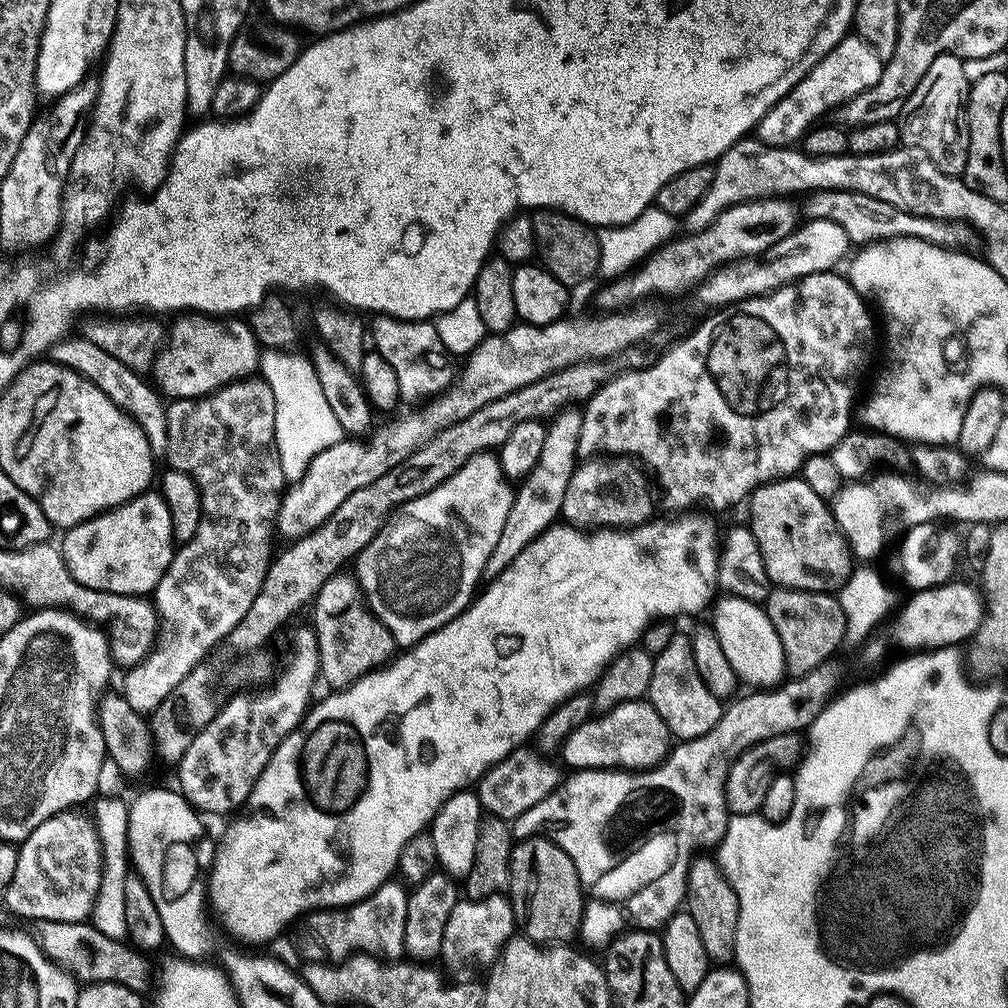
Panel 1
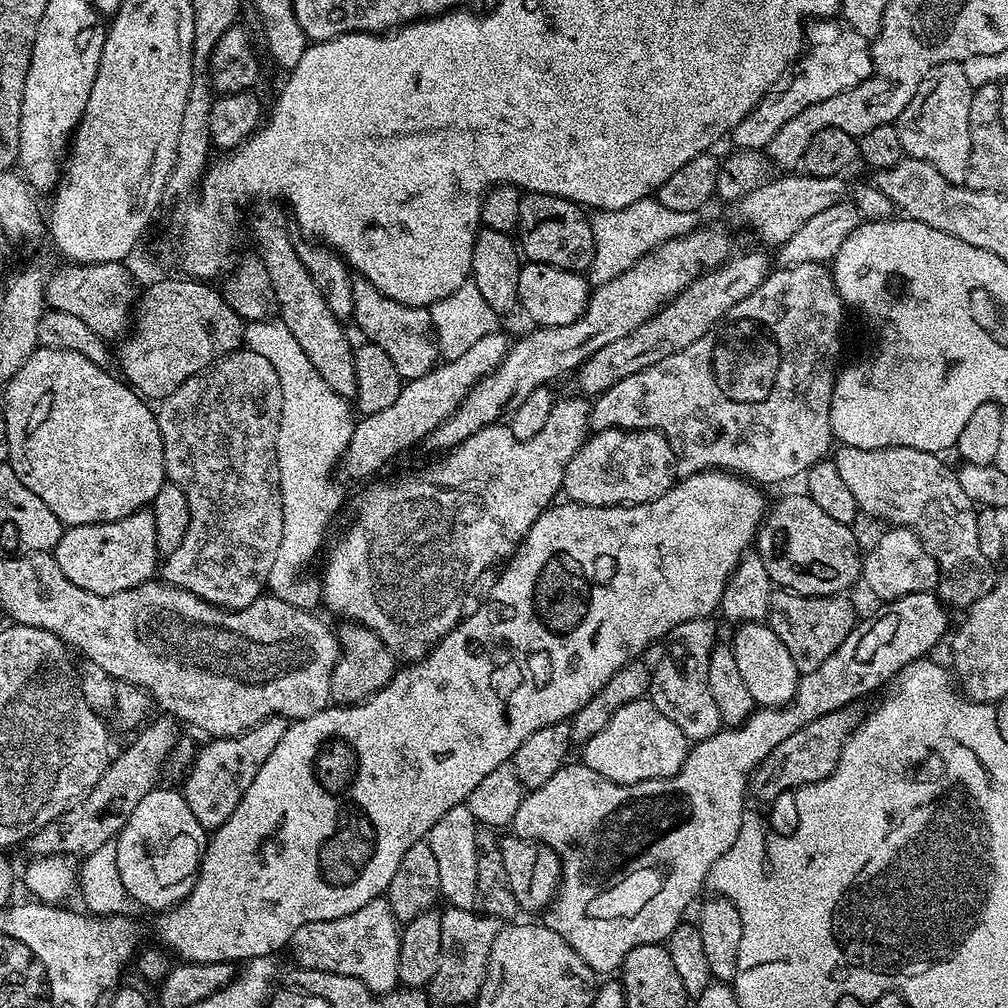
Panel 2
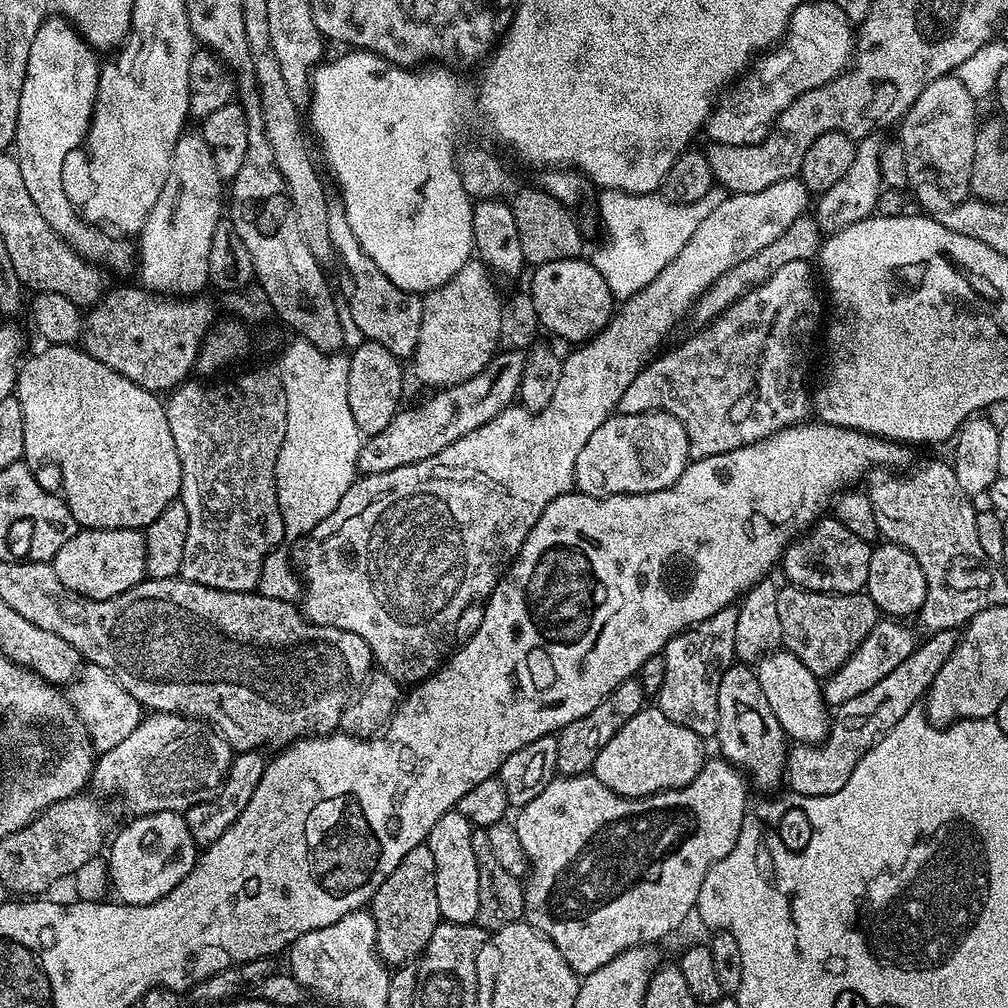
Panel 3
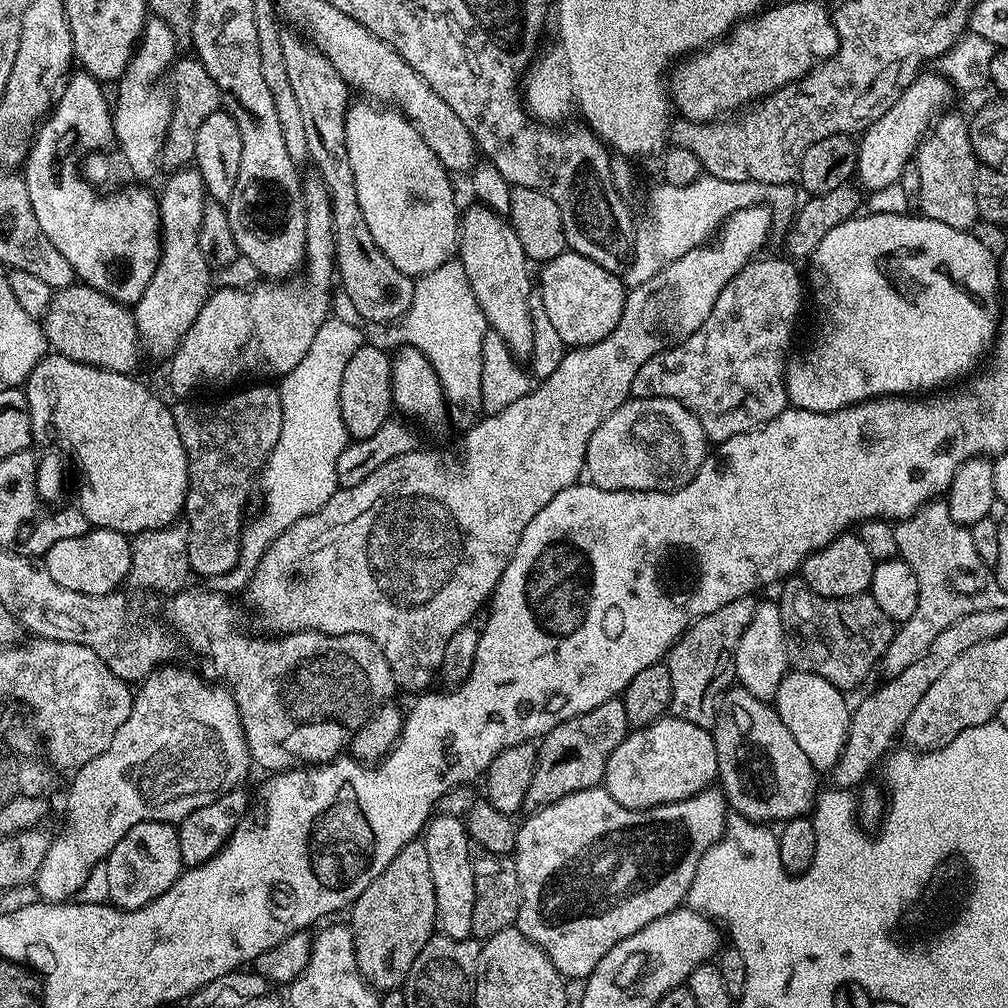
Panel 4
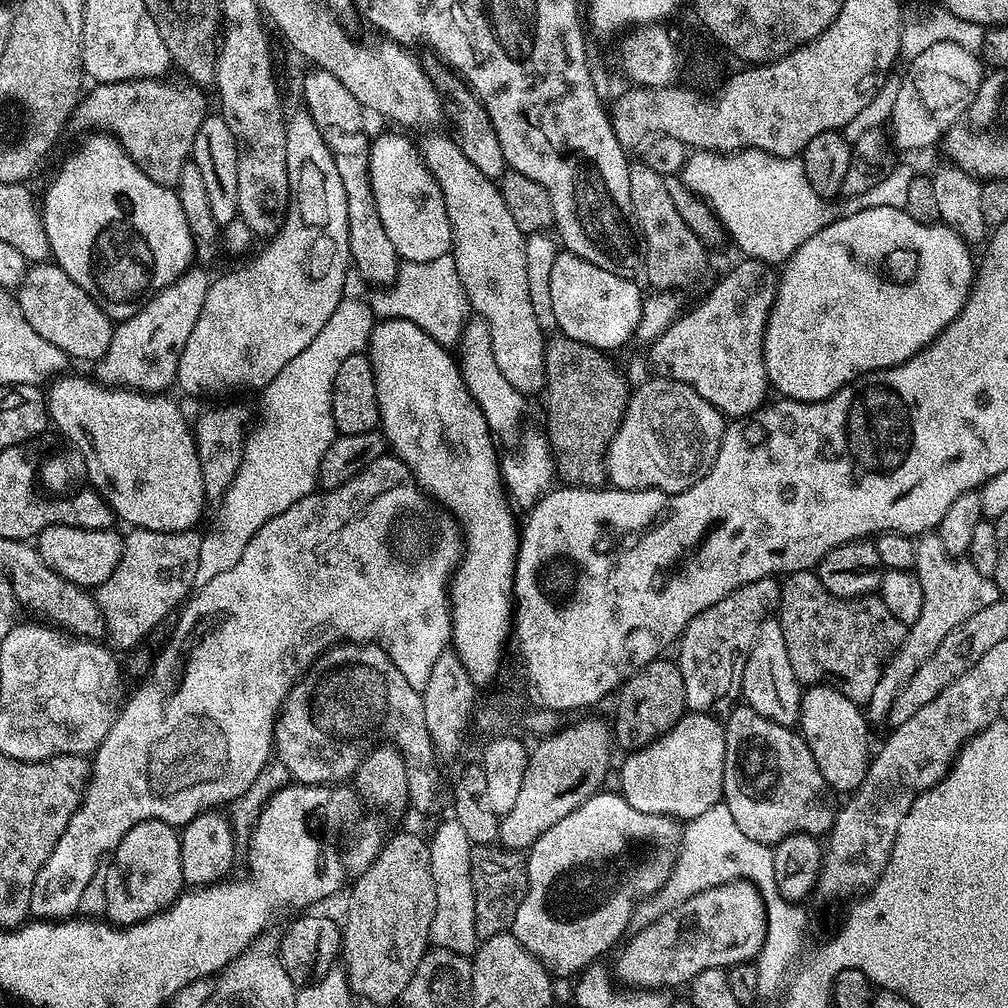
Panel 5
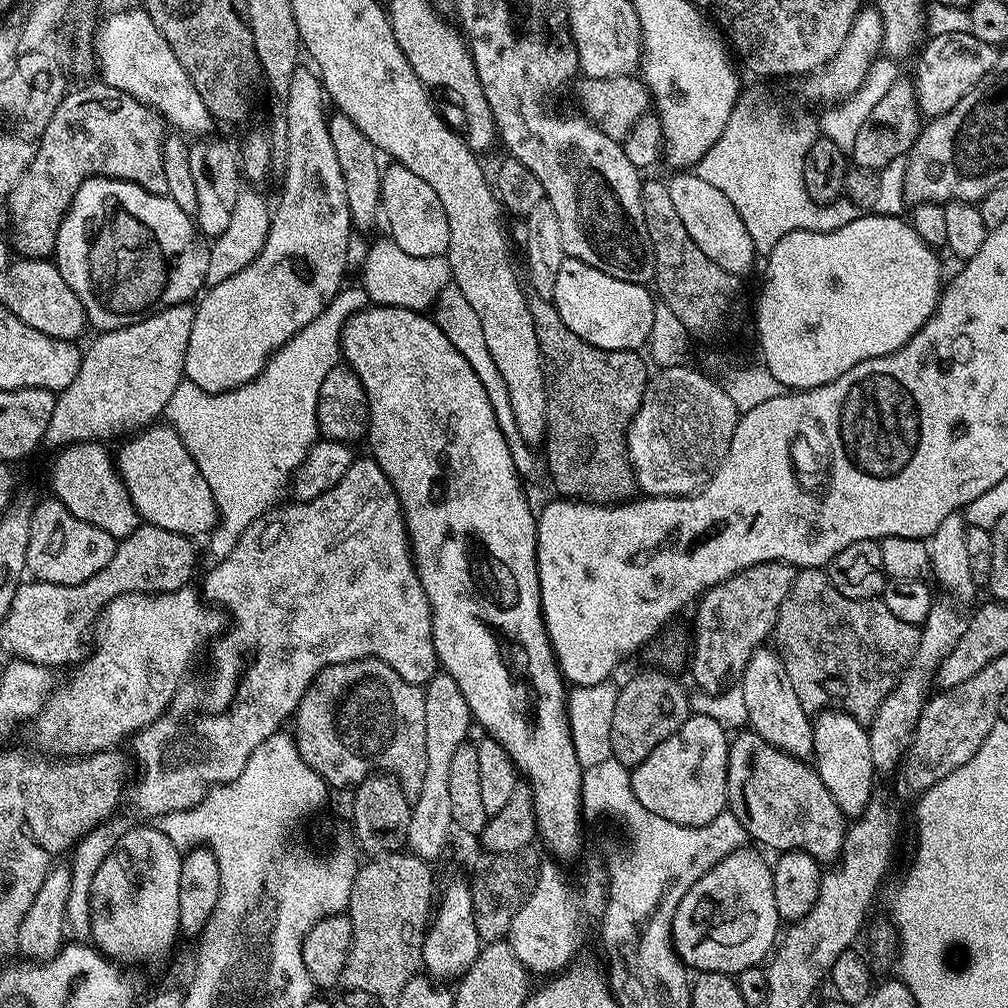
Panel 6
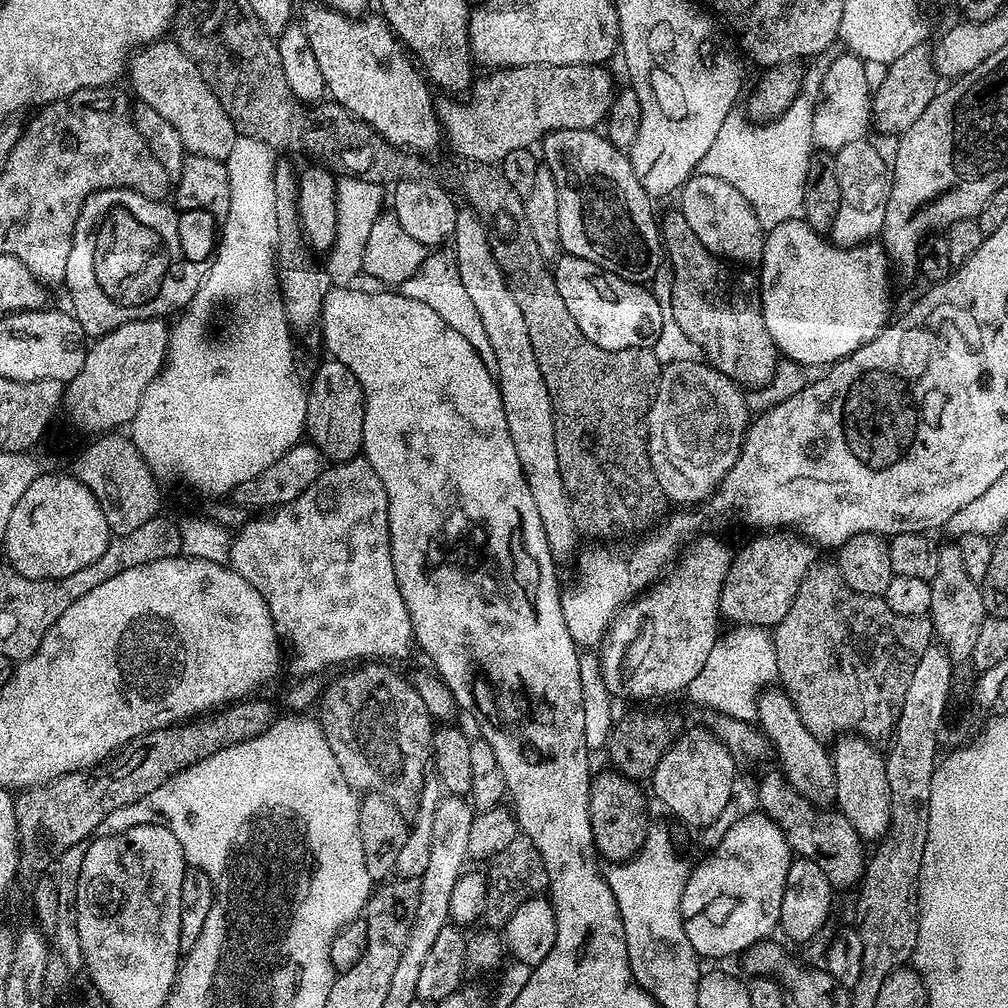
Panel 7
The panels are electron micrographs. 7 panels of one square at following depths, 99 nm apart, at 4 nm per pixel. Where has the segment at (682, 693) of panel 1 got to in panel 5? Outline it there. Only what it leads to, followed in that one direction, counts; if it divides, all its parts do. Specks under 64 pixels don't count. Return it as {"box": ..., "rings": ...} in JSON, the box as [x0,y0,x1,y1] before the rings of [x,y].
{"box":[678,576,781,713],"rings":[[[771,576],[750,582],[722,598],[722,602],[714,602],[714,606],[702,610],[688,623],[678,641],[678,663],[688,712],[715,713],[719,704],[740,692],[748,651],[758,634],[758,626],[779,605],[780,585],[781,581]]]}

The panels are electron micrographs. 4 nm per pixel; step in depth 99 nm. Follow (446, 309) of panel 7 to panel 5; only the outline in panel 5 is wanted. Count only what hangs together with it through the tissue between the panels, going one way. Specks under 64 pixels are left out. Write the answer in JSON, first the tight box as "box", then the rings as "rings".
{"box":[458,318,526,445],"rings":[[[479,318],[469,319],[460,336],[458,351],[460,377],[466,382],[466,390],[470,390],[478,410],[482,412],[482,418],[486,418],[486,426],[501,445],[515,445],[522,435],[520,419],[524,416],[526,398],[514,390],[514,386],[506,382],[502,370],[498,370],[498,362],[494,362],[494,346],[490,346],[490,326],[486,326],[486,322]]]}

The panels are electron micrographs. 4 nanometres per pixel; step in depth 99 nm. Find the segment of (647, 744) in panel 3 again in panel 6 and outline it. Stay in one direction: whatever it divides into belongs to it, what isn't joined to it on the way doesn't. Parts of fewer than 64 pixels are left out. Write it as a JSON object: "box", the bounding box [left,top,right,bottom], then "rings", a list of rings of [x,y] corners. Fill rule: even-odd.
{"box":[631,715,729,828],"rings":[[[689,715],[687,722],[666,742],[654,746],[650,758],[631,769],[634,798],[658,814],[682,826],[701,828],[728,808],[729,733],[709,716]],[[728,735],[728,736],[727,736]]]}

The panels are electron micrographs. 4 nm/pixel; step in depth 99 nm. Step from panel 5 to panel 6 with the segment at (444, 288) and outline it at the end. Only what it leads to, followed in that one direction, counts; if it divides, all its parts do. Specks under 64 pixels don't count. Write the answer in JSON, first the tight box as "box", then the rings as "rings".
{"box":[359,238,452,313],"rings":[[[391,238],[376,240],[367,245],[359,283],[373,305],[394,306],[427,313],[435,305],[442,290],[452,284],[452,271],[447,255],[414,258]]]}

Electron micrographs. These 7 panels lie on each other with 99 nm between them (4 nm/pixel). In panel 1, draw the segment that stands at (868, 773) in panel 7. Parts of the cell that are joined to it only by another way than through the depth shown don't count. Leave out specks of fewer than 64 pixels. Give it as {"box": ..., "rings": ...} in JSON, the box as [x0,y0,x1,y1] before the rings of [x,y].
{"box":[710,594,786,690],"rings":[[[724,594],[715,601],[711,612],[710,626],[716,632],[718,643],[722,645],[722,654],[726,654],[730,666],[734,666],[737,681],[741,685],[749,684],[747,687],[752,690],[777,687],[786,676],[784,651],[778,630],[774,630],[763,607],[757,601]]]}

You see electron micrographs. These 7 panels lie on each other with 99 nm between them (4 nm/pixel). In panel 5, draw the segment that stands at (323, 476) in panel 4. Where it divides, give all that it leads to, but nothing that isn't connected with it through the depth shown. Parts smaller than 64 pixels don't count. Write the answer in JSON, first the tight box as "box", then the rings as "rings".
{"box":[197,298,373,587],"rings":[[[344,298],[300,357],[286,363],[262,389],[260,425],[249,431],[236,479],[218,500],[220,529],[200,541],[197,587],[230,570],[230,566],[242,558],[246,542],[250,542],[270,518],[282,514],[282,510],[290,510],[294,502],[317,491],[322,454],[330,450],[338,435],[332,417],[334,374],[338,374],[338,366],[342,366],[350,354],[367,349],[373,327],[371,303]]]}

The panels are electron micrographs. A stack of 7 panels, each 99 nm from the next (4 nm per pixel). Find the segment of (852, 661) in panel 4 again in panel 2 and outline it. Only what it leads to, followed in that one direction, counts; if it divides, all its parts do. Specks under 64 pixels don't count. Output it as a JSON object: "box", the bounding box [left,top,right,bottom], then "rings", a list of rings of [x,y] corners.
{"box":[768,590,857,672],"rings":[[[787,590],[773,591],[768,607],[769,628],[782,638],[782,646],[790,650],[790,658],[794,658],[797,672],[813,672],[830,658],[846,642],[846,638],[857,627],[856,608],[844,594],[834,596],[803,596]]]}

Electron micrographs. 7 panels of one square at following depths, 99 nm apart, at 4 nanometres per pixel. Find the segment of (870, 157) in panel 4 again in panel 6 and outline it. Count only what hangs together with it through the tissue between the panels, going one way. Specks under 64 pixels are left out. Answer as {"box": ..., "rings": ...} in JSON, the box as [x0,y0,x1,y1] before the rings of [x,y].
{"box":[914,32,1000,118],"rings":[[[971,32],[946,33],[932,36],[929,41],[919,49],[914,83],[916,104],[925,117],[931,118],[946,114],[983,76],[993,71],[1000,64],[1000,54],[997,45],[978,42]]]}

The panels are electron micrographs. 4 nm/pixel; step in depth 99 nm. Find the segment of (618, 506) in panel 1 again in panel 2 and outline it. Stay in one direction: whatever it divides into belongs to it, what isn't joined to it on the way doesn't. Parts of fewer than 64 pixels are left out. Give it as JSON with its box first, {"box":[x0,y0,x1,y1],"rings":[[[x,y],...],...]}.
{"box":[562,428,673,508],"rings":[[[611,428],[589,435],[574,458],[570,458],[564,471],[562,492],[571,503],[609,508],[662,498],[673,483],[672,447],[662,433],[651,428]]]}

